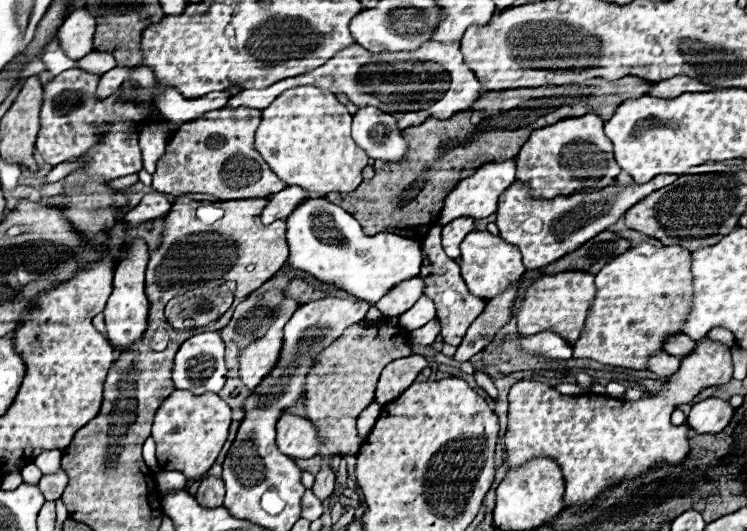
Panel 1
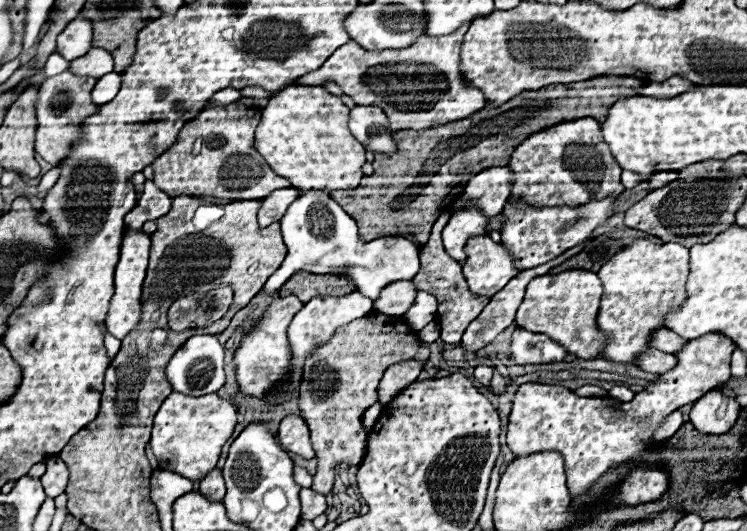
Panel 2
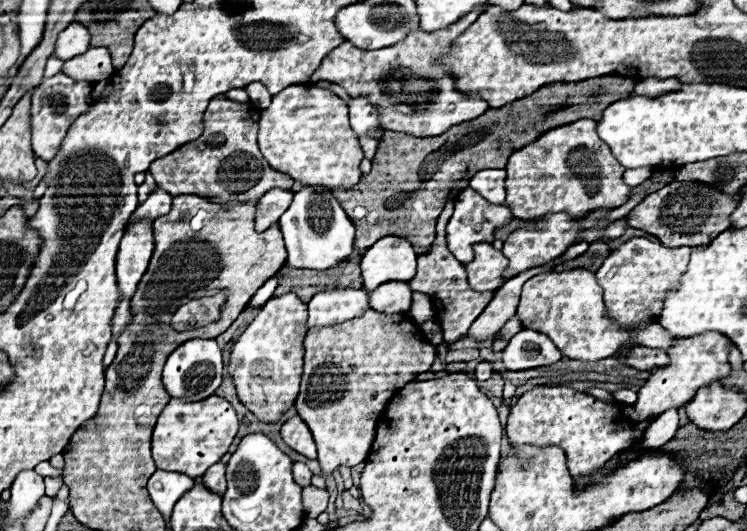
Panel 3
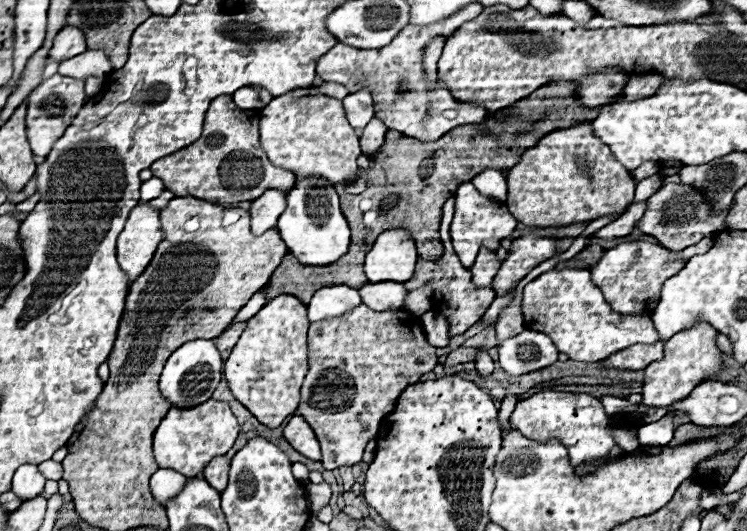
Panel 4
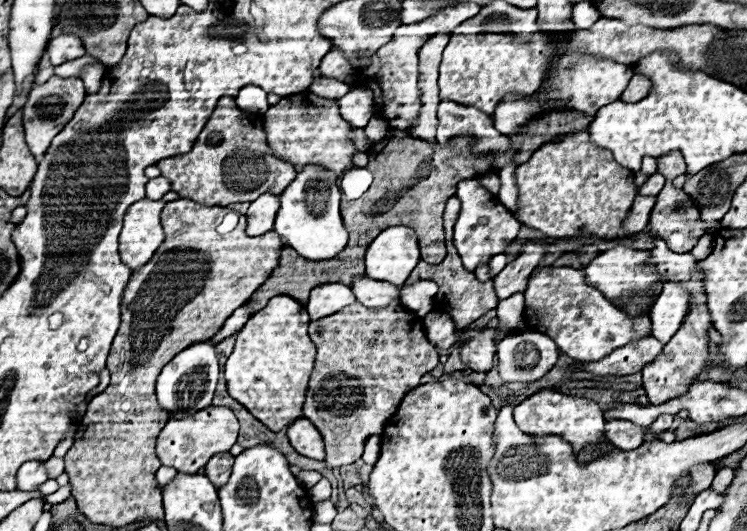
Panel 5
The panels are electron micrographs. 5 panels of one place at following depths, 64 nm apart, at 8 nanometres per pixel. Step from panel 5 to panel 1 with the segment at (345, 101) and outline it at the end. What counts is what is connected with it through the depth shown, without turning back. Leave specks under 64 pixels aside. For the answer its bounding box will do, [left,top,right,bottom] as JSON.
[352,106,408,162]

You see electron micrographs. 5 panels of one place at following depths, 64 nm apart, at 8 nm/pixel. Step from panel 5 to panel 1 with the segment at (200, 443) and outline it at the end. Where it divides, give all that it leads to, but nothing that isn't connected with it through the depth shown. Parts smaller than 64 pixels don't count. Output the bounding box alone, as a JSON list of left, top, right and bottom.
[152,390,232,478]

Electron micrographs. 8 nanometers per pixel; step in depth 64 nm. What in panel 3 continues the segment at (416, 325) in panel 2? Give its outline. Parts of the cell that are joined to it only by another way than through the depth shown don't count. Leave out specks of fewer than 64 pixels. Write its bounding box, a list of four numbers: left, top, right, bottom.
[408,292,436,328]

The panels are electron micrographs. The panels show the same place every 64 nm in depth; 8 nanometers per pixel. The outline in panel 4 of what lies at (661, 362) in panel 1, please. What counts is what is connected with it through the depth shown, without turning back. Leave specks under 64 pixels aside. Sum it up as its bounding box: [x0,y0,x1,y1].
[604,344,664,370]

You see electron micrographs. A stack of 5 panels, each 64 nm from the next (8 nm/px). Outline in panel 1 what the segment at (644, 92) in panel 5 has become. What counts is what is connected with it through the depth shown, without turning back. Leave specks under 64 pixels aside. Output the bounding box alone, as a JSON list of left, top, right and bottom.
[648,76,714,98]

